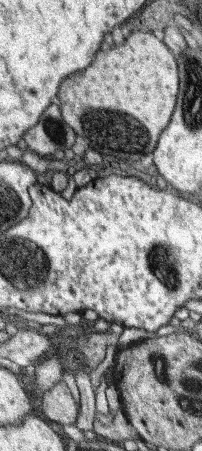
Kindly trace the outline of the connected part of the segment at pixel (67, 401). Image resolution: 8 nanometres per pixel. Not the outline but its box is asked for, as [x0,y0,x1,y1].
[39,381,80,426]

